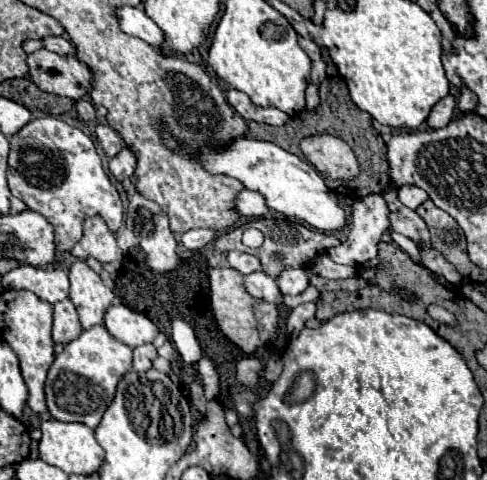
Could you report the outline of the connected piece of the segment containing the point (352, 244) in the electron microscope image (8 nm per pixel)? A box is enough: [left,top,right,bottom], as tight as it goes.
[330,195,388,267]

